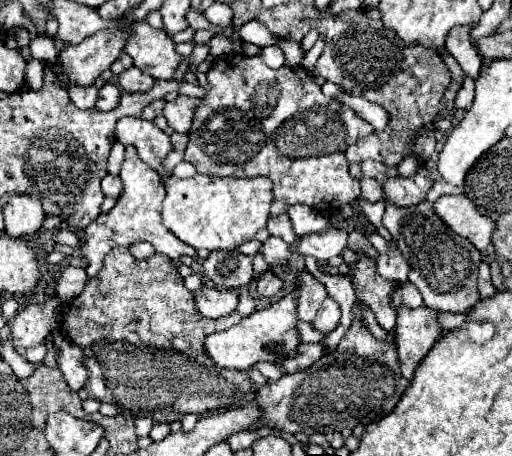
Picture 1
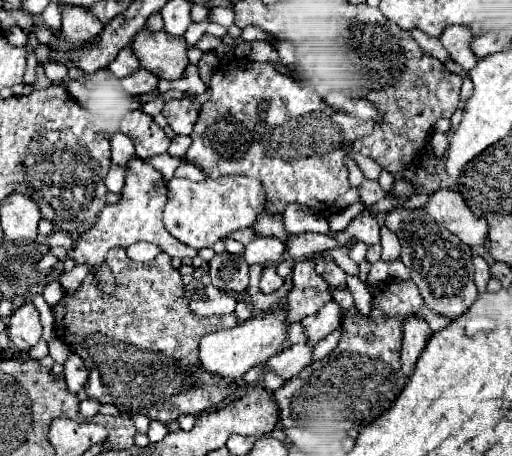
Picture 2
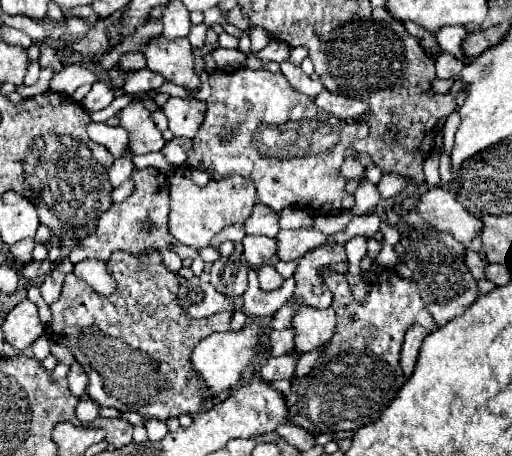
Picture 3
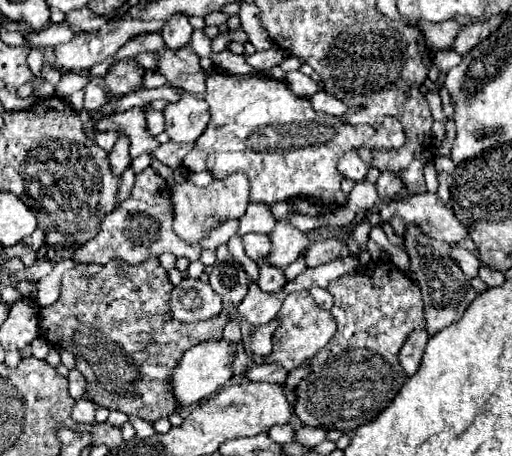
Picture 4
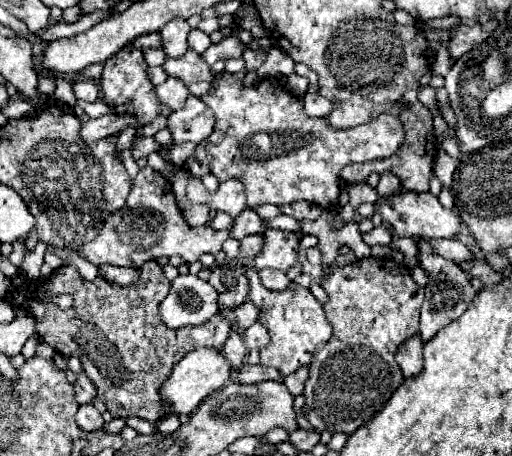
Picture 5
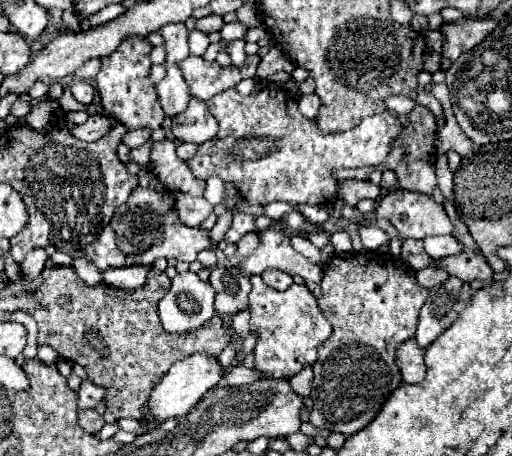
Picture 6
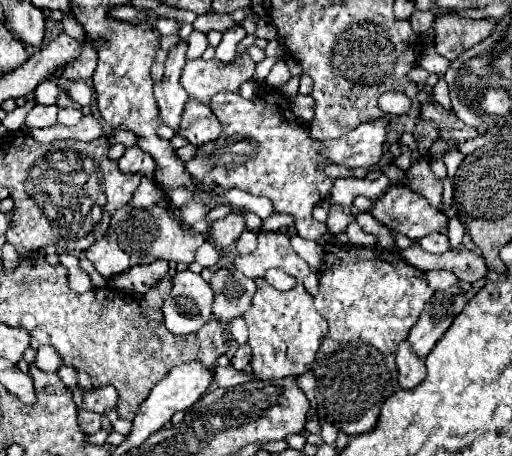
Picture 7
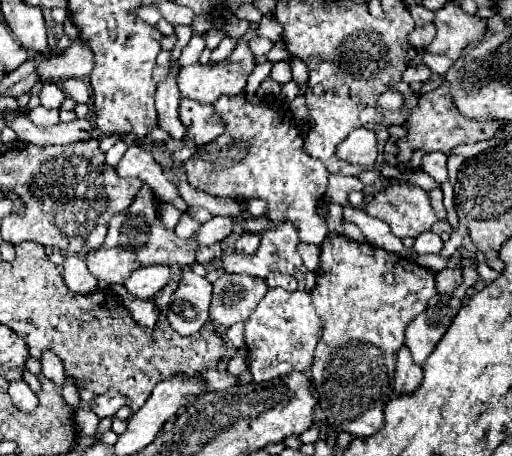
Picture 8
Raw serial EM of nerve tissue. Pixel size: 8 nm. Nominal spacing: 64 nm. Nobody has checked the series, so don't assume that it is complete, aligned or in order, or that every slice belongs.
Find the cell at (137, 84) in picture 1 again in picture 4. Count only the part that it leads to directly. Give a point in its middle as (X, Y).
(153, 79)

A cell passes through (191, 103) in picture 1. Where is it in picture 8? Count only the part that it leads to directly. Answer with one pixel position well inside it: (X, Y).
(203, 125)

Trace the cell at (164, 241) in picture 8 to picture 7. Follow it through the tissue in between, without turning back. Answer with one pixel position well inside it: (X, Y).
(140, 233)

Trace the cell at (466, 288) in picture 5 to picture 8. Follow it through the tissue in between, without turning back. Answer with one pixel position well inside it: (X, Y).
(423, 334)

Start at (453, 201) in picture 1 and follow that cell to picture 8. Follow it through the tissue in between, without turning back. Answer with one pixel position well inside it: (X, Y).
(407, 209)

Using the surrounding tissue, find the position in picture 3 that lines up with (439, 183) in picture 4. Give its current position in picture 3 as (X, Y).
(442, 179)

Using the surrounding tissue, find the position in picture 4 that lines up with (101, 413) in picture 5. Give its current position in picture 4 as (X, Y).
(96, 412)

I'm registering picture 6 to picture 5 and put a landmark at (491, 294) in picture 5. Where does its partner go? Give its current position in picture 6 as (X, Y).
(491, 294)

